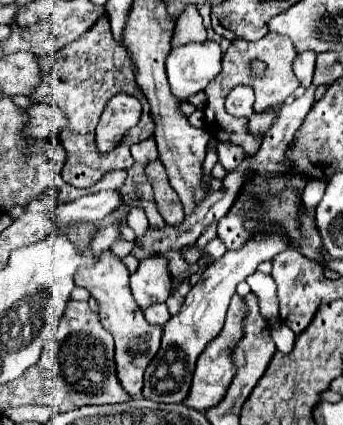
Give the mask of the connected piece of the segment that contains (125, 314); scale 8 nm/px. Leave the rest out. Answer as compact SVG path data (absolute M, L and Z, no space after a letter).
M111 250L101 252L93 268L79 268L75 272L73 282L75 282L75 286L87 288L89 294L97 300L99 320L101 320L103 328L107 328L107 332L113 334L113 340L115 340L115 370L117 370L119 384L123 386L123 390L131 398L141 396L143 374L145 374L145 368L149 366L149 362L153 360L153 356L159 350L163 328L161 326L151 326L145 320L143 310L133 300L133 294L129 290L129 272L127 272L125 264Z

